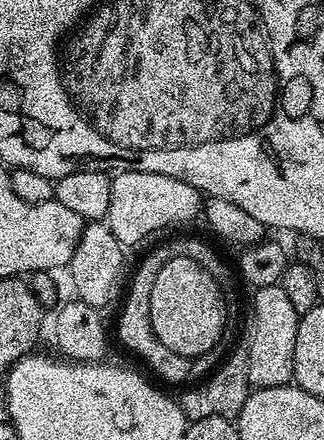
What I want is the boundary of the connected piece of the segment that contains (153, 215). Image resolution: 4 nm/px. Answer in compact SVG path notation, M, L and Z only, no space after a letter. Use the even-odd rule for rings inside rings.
M115 172L111 176L109 210L105 222L113 230L113 238L124 246L139 244L146 236L183 224L201 212L201 193L189 182L152 172Z

